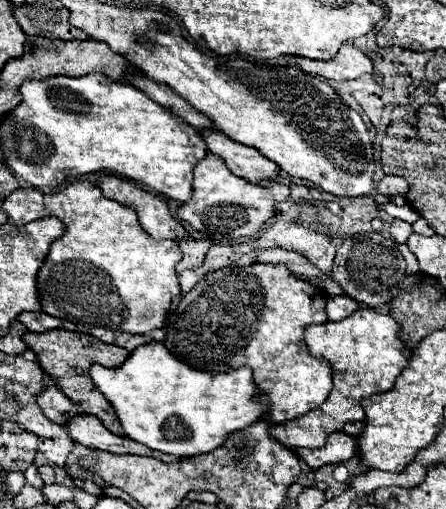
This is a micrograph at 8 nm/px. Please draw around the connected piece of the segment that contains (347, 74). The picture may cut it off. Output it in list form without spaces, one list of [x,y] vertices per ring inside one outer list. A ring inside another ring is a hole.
[[[342,45],[340,51],[336,53],[334,59],[330,61],[318,61],[318,59],[308,59],[308,57],[296,57],[296,65],[310,75],[318,75],[330,81],[348,81],[356,79],[360,75],[372,73],[374,65],[368,55],[364,55],[360,49],[352,45]]]

